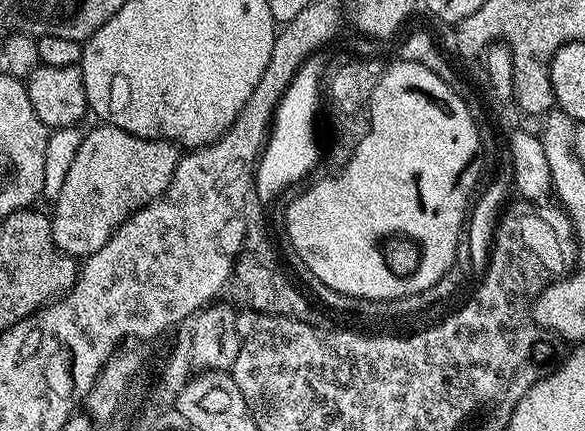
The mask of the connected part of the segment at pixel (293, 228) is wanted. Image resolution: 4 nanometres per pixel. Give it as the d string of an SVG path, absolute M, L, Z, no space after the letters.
M401 59L395 62L390 65L390 77L386 77L386 81L378 85L378 93L374 93L374 133L370 133L370 137L362 141L362 149L358 149L358 157L350 161L350 169L346 169L346 174L338 177L338 181L325 181L303 188L303 193L286 209L286 237L290 240L289 248L293 256L298 256L297 260L306 264L316 279L327 284L332 291L343 298L361 299L366 303L390 302L402 296L416 295L417 292L432 287L452 267L457 257L461 231L468 220L472 198L479 188L478 176L482 173L482 159L484 159L478 125L469 114L464 99L460 99L460 95L456 95L456 91L452 91L452 87L448 87L448 83L440 79L440 75L432 75L428 67L420 67L420 63Z

